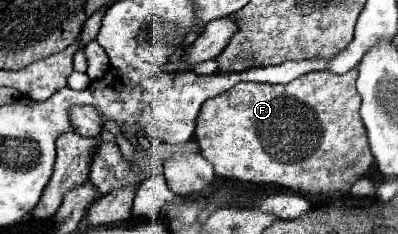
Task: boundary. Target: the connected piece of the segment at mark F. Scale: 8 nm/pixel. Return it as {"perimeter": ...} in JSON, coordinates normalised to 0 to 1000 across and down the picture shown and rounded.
{"perimeter":[[[879,299],[859,325],[834,308],[779,308],[714,368],[603,350],[508,453],[487,556],[503,658],[533,692],[538,735],[558,761],[593,761],[638,786],[698,786],[764,838],[874,829],[889,778],[899,778],[940,692],[920,547],[905,504],[894,333],[899,308]]]}

